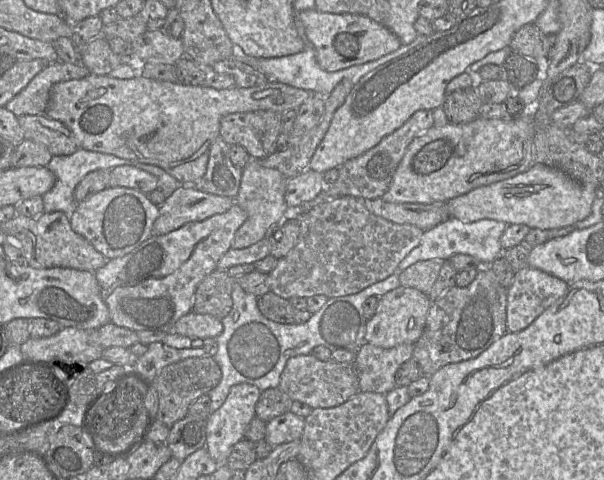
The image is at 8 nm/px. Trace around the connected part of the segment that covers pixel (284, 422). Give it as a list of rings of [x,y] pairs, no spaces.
[[[291,411],[267,422],[265,440],[272,446],[301,439],[305,427],[305,418]]]

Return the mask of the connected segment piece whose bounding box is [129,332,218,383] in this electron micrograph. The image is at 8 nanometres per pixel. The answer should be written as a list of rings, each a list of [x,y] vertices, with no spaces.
[[[171,332],[167,333],[161,341],[149,344],[147,351],[138,357],[135,365],[130,366],[129,370],[136,372],[152,383],[159,371],[165,366],[190,357],[213,357],[217,350],[218,346],[216,338],[190,338],[176,332]]]

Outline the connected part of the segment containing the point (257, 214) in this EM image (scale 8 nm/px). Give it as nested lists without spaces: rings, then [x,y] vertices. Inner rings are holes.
[[[251,159],[242,170],[240,189],[235,203],[247,213],[247,219],[238,229],[231,248],[247,248],[267,237],[273,227],[280,224],[290,214],[285,200],[287,178],[278,170],[262,166]]]

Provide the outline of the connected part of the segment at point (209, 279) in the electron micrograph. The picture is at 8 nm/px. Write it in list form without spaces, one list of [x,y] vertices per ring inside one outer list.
[[[216,268],[198,285],[194,294],[193,311],[224,318],[232,309],[232,289],[235,279],[227,270]]]

